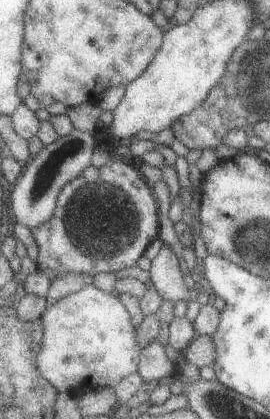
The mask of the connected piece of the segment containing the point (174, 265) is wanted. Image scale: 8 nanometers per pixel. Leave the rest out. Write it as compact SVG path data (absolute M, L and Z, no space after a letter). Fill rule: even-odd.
M166 243L150 260L150 267L147 271L150 284L155 287L156 292L163 300L172 303L177 300L186 300L189 290L183 284L184 275L179 270L176 255Z

